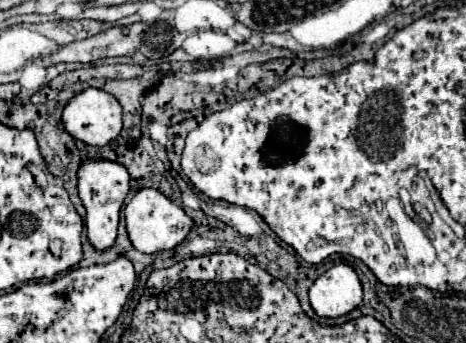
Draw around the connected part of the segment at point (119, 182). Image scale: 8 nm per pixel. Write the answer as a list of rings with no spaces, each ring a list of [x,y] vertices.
[[[84,159],[78,167],[78,195],[86,207],[86,233],[96,249],[114,245],[120,209],[130,191],[130,175],[122,163],[108,159]]]

